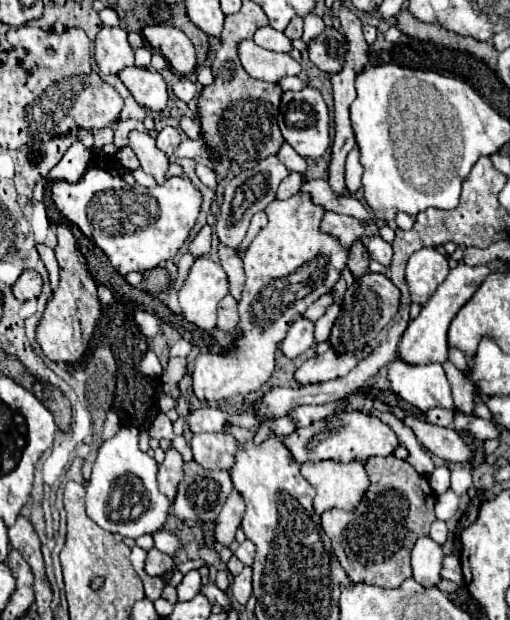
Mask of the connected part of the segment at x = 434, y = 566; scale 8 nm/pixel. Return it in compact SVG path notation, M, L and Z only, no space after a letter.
M423 536L415 542L413 552L411 552L413 578L423 588L437 586L437 582L441 580L441 574L439 574L441 572L441 562L443 562L443 550L429 536Z

